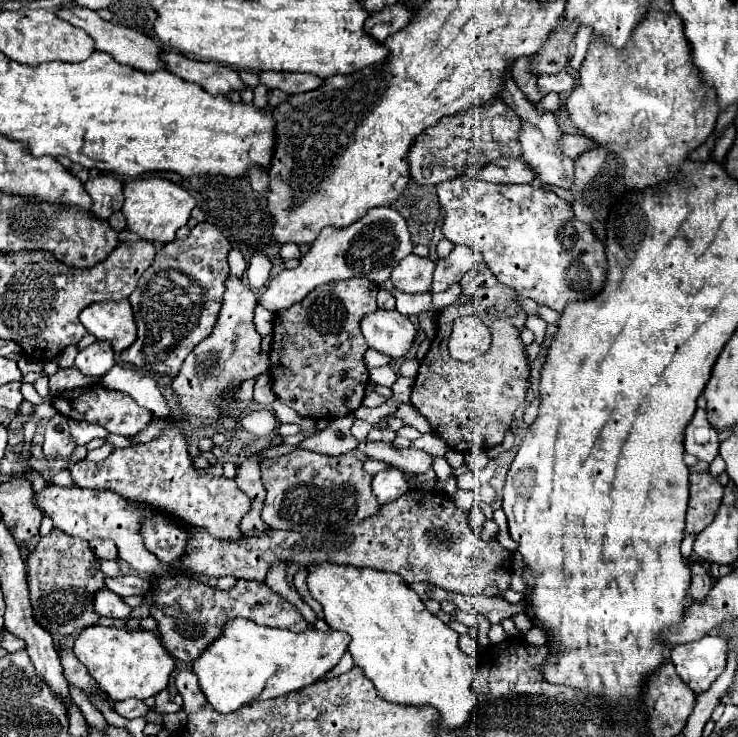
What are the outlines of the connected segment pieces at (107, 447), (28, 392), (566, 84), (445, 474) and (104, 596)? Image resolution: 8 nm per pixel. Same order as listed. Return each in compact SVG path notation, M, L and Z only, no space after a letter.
M106 442L103 446L90 450L87 452L86 459L93 462L99 462L107 458L109 454L114 450L114 447Z
M23 382L23 384L21 384L21 392L23 392L23 398L29 400L29 402L33 402L33 404L43 404L43 402L45 402L45 400L37 394L37 390L35 390L33 384Z
M557 72L557 74L545 74L545 76L539 76L537 80L537 88L541 94L549 94L549 92L571 92L575 86L575 80L569 72Z
M443 456L433 458L433 470L435 470L439 480L447 480L449 476L453 476L453 466Z
M107 588L97 592L95 608L97 608L97 612L101 612L101 616L109 616L115 620L129 620L131 612L133 612L133 608L127 606L121 596L117 596L115 592L111 592Z

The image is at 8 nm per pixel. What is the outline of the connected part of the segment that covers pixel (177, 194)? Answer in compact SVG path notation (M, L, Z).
M135 178L131 182L125 182L125 204L121 208L121 212L127 218L127 230L139 234L145 240L159 240L159 242L171 242L175 240L175 232L177 228L185 226L191 210L195 208L195 198L183 190L181 186L163 180L163 178Z

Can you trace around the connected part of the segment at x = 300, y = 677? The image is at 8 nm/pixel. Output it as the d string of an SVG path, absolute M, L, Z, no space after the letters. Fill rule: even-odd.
M235 618L229 620L223 626L221 636L193 660L191 670L197 674L199 688L209 704L217 712L227 714L245 704L277 698L313 684L339 662L347 644L349 636L335 630L321 632L317 628L307 628L305 632L295 634L291 630L261 626L247 618Z

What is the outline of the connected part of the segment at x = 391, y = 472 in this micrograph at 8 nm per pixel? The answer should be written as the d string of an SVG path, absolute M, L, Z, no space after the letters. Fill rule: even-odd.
M387 466L383 472L373 476L371 486L373 486L373 494L377 496L379 504L385 504L385 502L397 500L399 496L407 492L407 478L395 466Z

